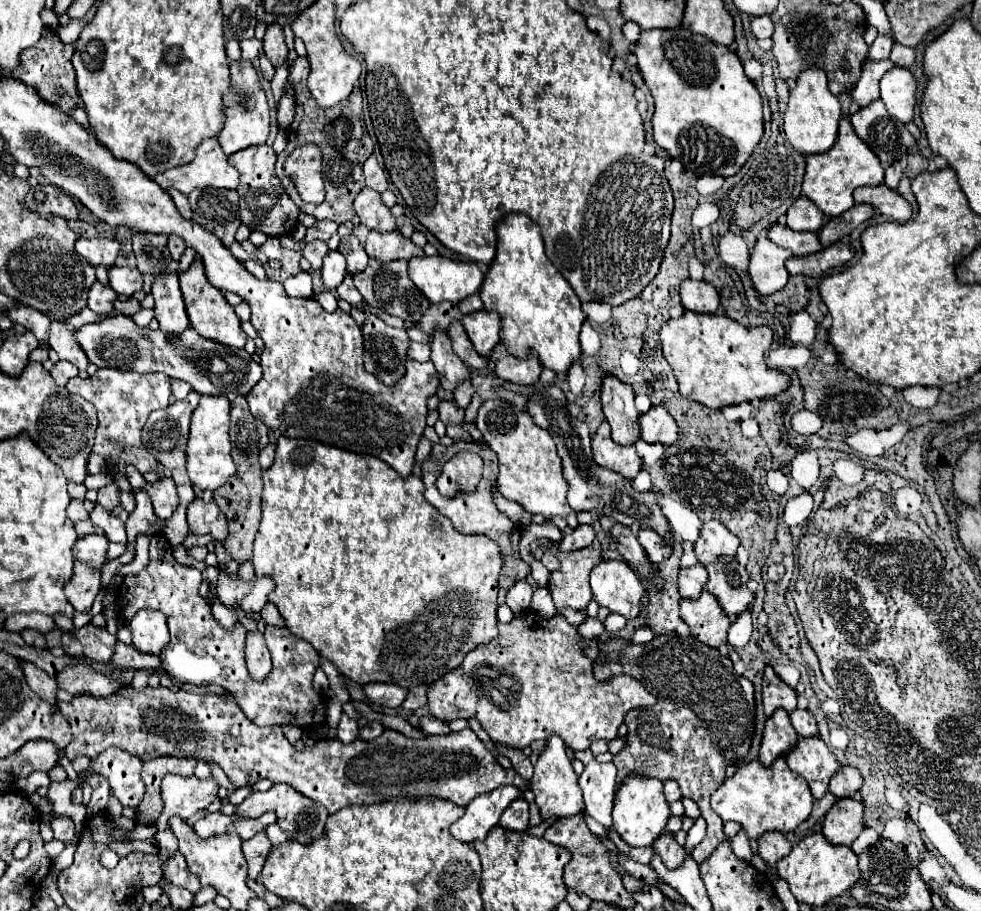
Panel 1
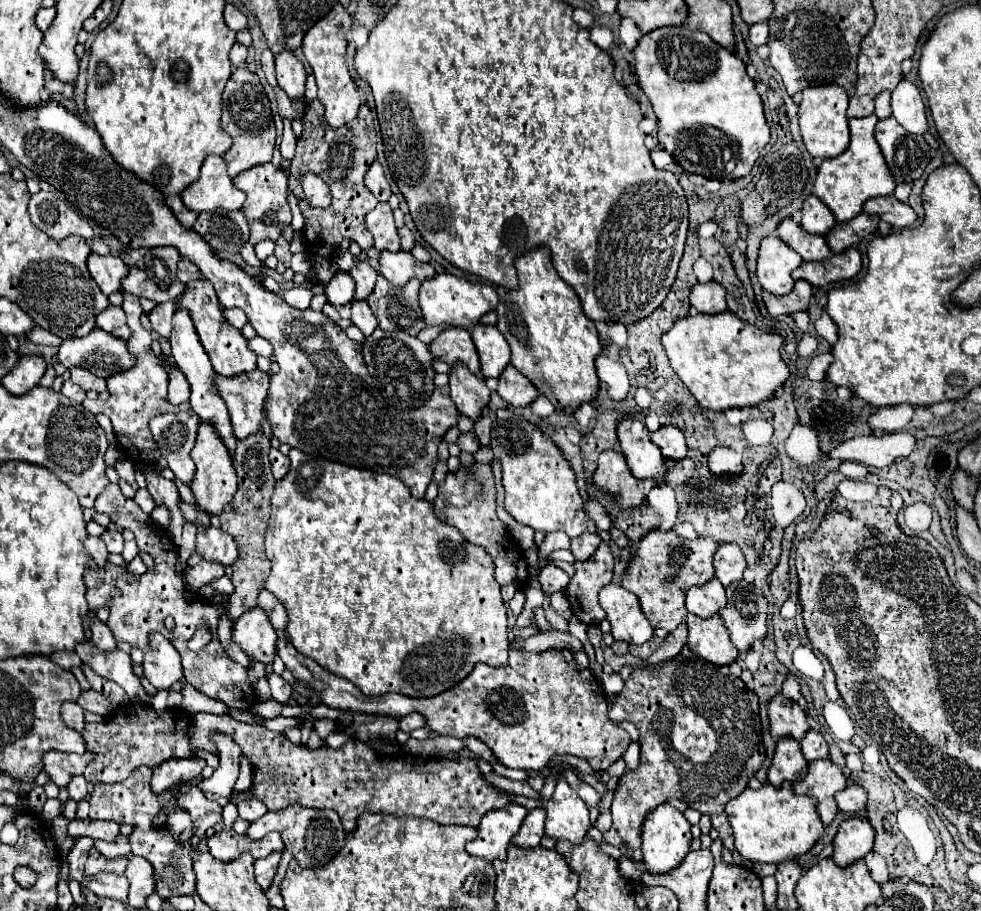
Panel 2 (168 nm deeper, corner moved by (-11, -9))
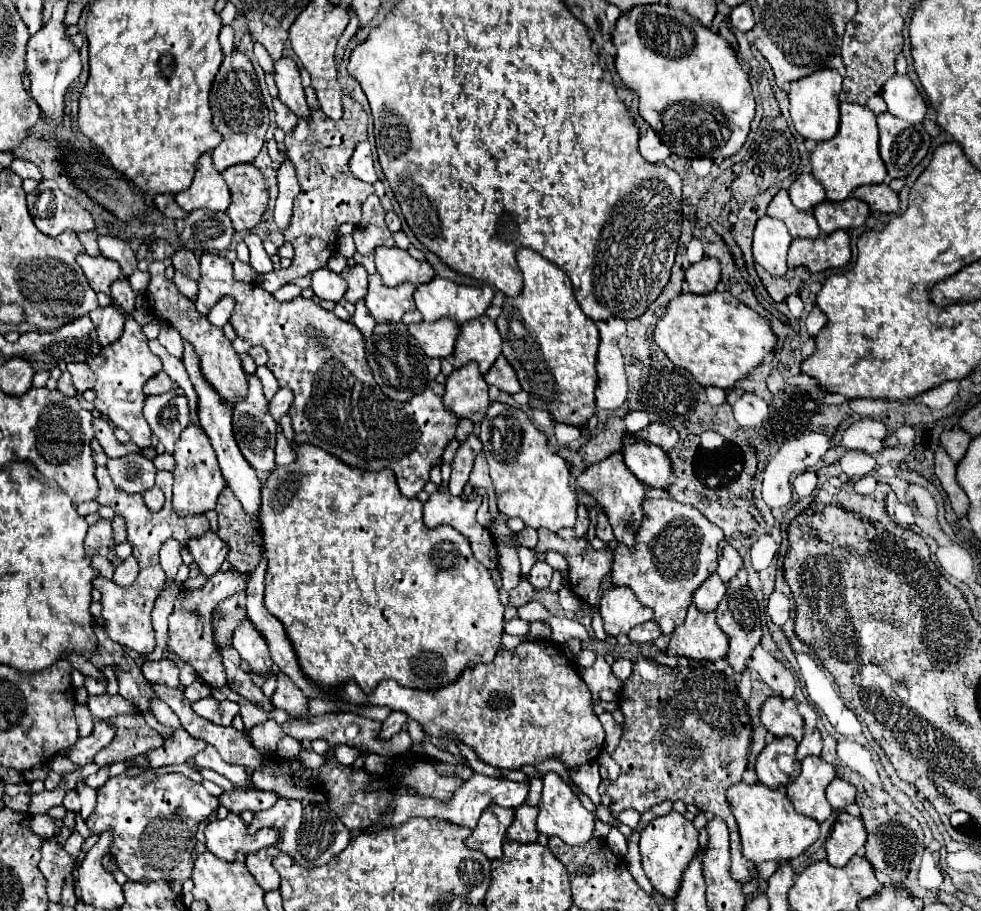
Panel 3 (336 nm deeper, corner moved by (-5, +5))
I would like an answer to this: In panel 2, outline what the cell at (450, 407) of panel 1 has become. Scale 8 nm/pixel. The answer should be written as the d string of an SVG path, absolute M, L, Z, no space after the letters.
M466 432L466 434L460 434L456 444L460 446L460 450L464 450L464 452L472 452L472 454L474 454L474 452L480 448L478 436L476 436L474 432Z

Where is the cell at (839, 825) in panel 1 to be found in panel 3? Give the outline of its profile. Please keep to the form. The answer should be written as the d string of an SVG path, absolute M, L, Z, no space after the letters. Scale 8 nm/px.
M840 812L826 840L828 852L826 860L832 866L844 866L854 854L858 854L864 848L864 844L866 844L866 828L862 818Z

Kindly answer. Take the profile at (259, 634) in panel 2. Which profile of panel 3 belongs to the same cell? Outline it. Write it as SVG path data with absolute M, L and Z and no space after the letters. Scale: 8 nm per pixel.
M246 620L246 622L240 624L240 628L234 630L232 646L238 650L240 658L250 666L252 674L268 674L272 670L266 640L252 626L252 622Z

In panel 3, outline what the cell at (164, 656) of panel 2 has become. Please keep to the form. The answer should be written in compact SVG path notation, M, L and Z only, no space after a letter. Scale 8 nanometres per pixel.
M162 658L160 662L146 662L142 666L142 674L152 684L164 684L164 686L170 686L170 688L180 686L178 666L168 658Z

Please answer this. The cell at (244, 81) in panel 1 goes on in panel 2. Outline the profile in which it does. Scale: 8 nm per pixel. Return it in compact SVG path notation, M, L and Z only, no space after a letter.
M234 68L224 94L224 108L222 108L222 128L232 136L232 148L224 154L228 174L234 178L242 170L248 170L252 166L264 164L272 160L274 144L276 144L276 126L270 110L268 96L258 80L258 76L246 68Z

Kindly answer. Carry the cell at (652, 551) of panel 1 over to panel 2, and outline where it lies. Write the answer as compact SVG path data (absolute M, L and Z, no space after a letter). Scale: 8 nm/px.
M650 530L638 546L638 552L634 560L630 562L628 570L624 572L622 586L630 592L634 592L640 600L642 612L646 614L648 622L654 628L664 628L672 632L680 622L686 620L686 608L684 608L684 596L690 586L700 586L714 578L714 566L712 556L718 548L718 542L708 536L698 536L694 540L684 542L680 536L676 536L672 530Z

